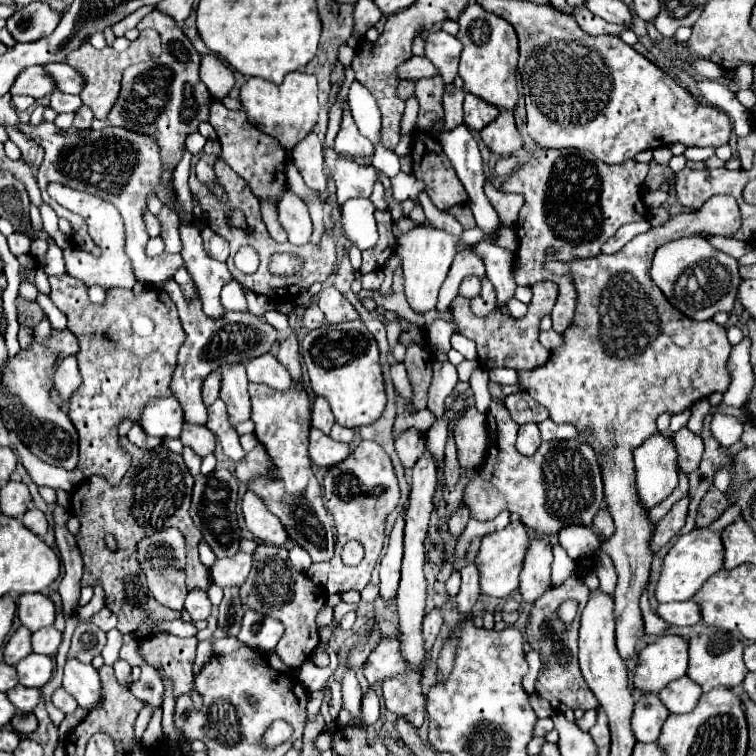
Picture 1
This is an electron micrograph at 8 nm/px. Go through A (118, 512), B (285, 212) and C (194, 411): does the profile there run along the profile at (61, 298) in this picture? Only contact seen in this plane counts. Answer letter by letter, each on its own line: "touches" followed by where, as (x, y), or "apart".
A: touches (123, 475)
B: apart
C: touches (184, 333)

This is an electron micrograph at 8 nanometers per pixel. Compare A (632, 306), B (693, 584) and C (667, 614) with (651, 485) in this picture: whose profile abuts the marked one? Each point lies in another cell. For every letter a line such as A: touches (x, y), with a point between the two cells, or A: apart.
A: touches (635, 472)
B: apart
C: apart

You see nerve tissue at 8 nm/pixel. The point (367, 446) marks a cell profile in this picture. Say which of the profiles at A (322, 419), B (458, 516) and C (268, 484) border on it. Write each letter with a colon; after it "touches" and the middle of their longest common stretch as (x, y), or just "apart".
A: apart
B: apart
C: touches (333, 522)

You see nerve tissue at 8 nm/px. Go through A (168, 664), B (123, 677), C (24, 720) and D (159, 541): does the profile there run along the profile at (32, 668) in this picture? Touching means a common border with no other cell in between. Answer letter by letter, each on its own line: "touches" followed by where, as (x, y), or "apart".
A: apart
B: apart
C: apart
D: apart

